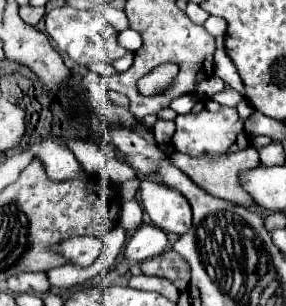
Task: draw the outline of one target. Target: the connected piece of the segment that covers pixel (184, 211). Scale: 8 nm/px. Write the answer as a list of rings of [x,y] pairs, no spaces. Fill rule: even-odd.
[[[143,180],[141,204],[151,222],[165,232],[175,232],[181,236],[191,228],[191,206],[187,198],[169,186]]]

